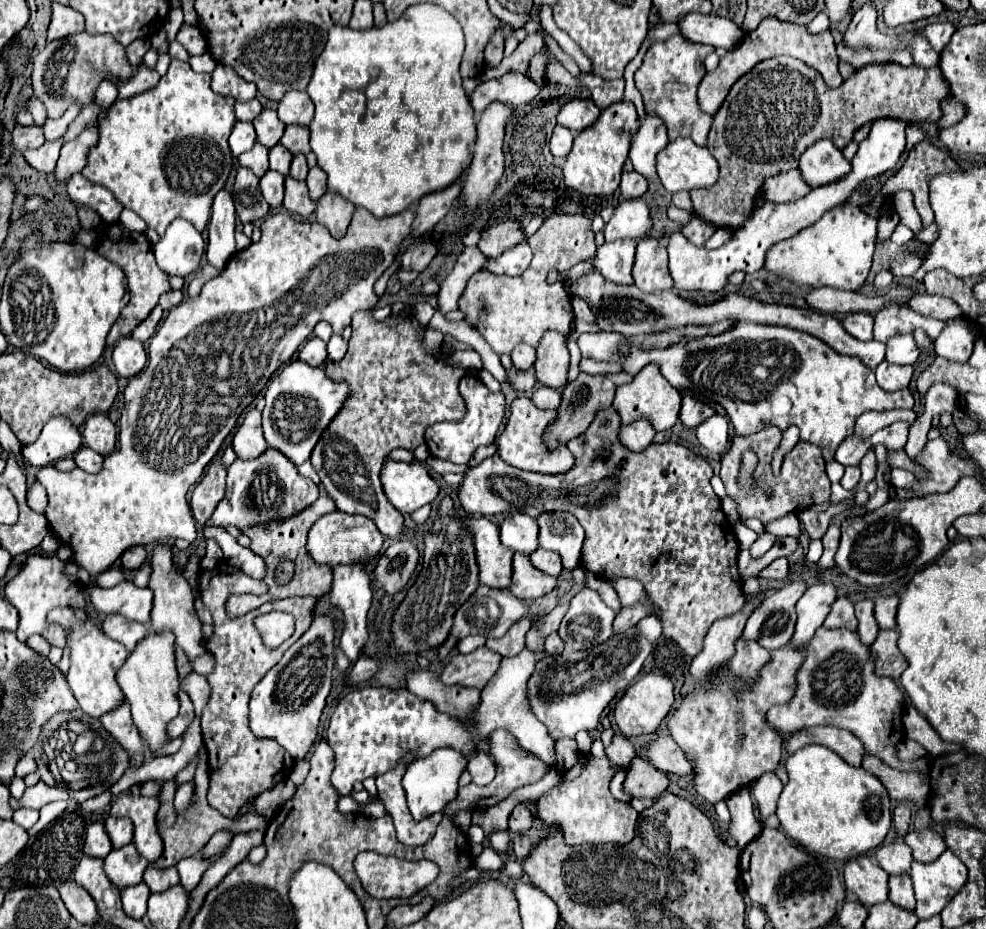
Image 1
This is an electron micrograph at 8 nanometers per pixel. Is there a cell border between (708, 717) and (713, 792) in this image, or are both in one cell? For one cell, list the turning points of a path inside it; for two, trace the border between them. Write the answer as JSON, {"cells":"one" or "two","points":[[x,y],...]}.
{"cells":"one","points":[[710,772]]}

